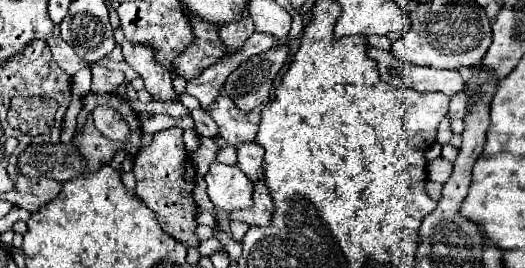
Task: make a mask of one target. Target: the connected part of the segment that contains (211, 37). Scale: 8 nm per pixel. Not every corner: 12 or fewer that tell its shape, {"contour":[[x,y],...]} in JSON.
{"contour":[[190,16],[196,42],[176,58],[190,80],[224,56],[218,26]]}

